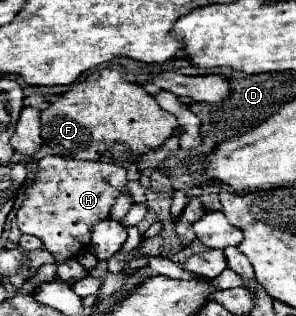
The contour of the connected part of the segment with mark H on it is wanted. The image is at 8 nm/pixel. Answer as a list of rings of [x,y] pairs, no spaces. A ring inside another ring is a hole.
[[[56,155],[42,157],[38,171],[48,173],[36,173],[34,183],[26,187],[26,199],[16,213],[18,229],[38,237],[56,261],[66,261],[90,245],[90,225],[106,219],[120,191],[128,191],[127,172],[118,165],[62,159]],[[76,169],[86,169],[86,173],[76,177]]]

